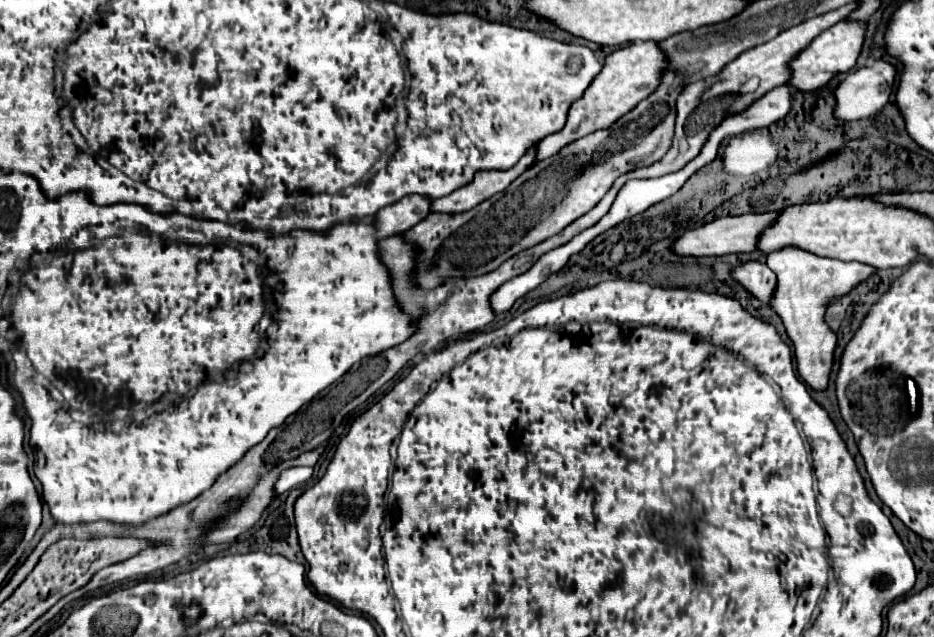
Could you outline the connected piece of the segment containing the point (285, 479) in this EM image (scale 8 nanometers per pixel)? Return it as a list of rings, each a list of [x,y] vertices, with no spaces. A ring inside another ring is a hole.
[[[301,466],[301,468],[289,468],[289,470],[285,470],[285,472],[279,476],[277,484],[275,484],[277,494],[283,494],[283,492],[295,488],[297,484],[305,482],[307,478],[311,478],[311,474],[313,474],[313,468],[303,468],[303,466]]]

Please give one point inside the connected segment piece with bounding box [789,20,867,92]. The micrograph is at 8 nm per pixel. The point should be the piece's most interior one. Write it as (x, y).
(836, 50)

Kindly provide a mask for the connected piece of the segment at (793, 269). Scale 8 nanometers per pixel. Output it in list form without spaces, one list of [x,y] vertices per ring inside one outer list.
[[[781,248],[767,256],[767,266],[777,276],[777,288],[771,296],[771,308],[781,316],[787,336],[795,346],[797,372],[815,390],[827,388],[833,350],[837,346],[837,336],[831,332],[823,320],[827,304],[847,294],[853,286],[867,280],[875,268],[859,262],[841,262],[833,258],[821,258],[799,248]]]

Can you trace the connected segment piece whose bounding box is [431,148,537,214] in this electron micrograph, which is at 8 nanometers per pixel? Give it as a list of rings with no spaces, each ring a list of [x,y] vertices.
[[[531,148],[529,152],[525,152],[525,156],[513,168],[509,168],[505,172],[477,172],[477,176],[471,180],[471,184],[453,192],[453,196],[433,200],[431,212],[455,214],[455,212],[465,212],[465,210],[475,208],[483,200],[505,190],[521,172],[531,168],[535,158],[537,158],[537,148]]]

